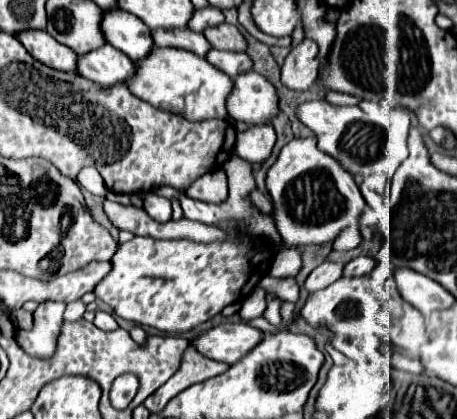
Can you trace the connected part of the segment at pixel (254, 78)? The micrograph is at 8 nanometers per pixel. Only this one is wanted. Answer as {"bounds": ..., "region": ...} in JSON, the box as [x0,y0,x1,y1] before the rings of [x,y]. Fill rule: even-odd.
{"bounds":[228,71,278,125],"region":[[[256,71],[234,79],[234,91],[228,97],[228,113],[248,125],[266,125],[278,115],[276,87]]]}

